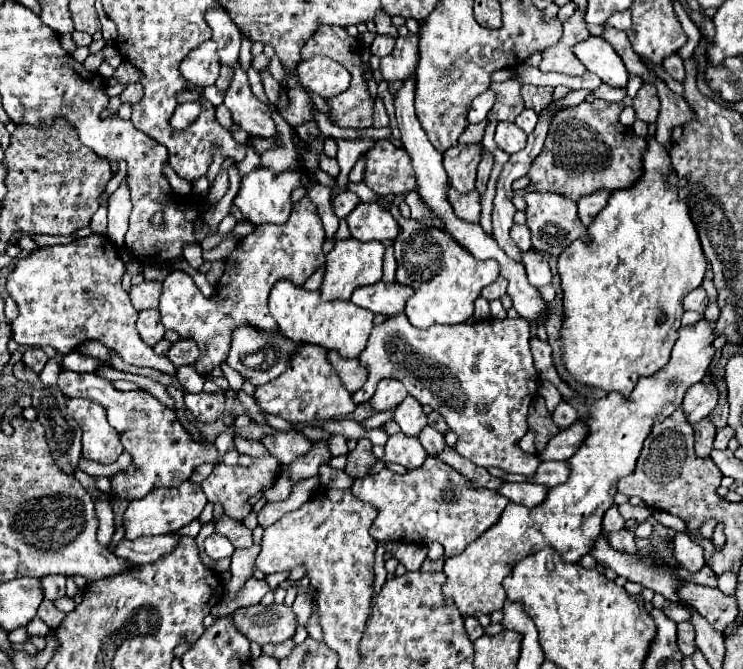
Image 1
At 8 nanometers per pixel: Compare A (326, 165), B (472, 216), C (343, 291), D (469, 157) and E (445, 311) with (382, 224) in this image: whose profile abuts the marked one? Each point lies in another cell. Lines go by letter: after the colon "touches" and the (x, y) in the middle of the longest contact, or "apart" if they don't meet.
A: apart
B: apart
C: touches (368, 241)
D: apart
E: touches (400, 228)

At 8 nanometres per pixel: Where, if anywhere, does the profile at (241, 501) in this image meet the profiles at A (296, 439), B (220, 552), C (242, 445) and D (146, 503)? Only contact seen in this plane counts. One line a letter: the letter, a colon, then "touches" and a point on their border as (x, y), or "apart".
A: touches (276, 458)
B: apart
C: touches (261, 456)
D: touches (204, 492)

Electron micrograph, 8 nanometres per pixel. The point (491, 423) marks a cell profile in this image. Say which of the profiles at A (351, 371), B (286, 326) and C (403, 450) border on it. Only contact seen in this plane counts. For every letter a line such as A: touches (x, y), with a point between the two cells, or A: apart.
A: touches (367, 376)
B: touches (366, 343)
C: apart

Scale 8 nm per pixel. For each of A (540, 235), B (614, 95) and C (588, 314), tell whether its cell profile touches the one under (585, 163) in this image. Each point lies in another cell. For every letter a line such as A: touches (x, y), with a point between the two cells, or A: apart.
A: touches (552, 192)
B: touches (607, 101)
C: touches (641, 174)

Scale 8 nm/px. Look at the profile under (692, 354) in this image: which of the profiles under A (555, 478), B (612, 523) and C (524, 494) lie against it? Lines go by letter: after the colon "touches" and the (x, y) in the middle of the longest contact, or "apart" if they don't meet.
A: touches (565, 480)
B: touches (602, 518)
C: touches (530, 507)

